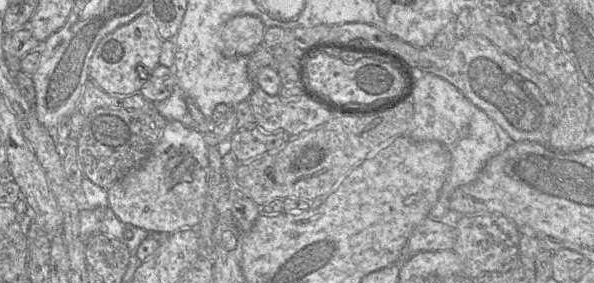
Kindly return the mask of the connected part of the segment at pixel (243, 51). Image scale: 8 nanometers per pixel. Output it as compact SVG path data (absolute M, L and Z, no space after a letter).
M234 16L219 32L219 50L227 58L248 57L263 40L266 28L256 16Z

